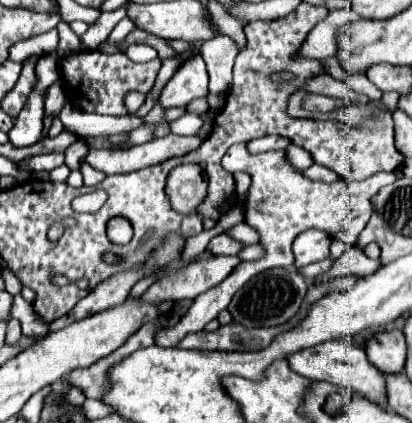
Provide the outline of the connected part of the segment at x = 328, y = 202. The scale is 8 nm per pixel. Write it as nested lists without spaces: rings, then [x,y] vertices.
[[[234,144],[222,158],[222,166],[230,172],[242,170],[252,176],[252,186],[246,202],[246,224],[256,228],[260,232],[260,244],[266,248],[266,256],[254,262],[242,262],[222,284],[216,288],[200,294],[186,316],[172,328],[164,328],[156,336],[158,346],[174,346],[178,344],[188,332],[202,330],[210,320],[214,320],[222,310],[228,308],[232,296],[256,274],[270,270],[270,268],[290,268],[294,264],[294,252],[292,242],[294,238],[304,232],[306,228],[322,228],[332,238],[342,238],[346,244],[356,246],[360,230],[366,228],[370,216],[372,216],[372,196],[386,184],[396,180],[394,172],[380,172],[374,178],[366,178],[362,182],[350,182],[350,180],[336,180],[332,184],[326,182],[314,182],[306,178],[300,170],[292,168],[284,156],[284,150],[276,152],[264,152],[258,156],[248,154],[246,144]]]

